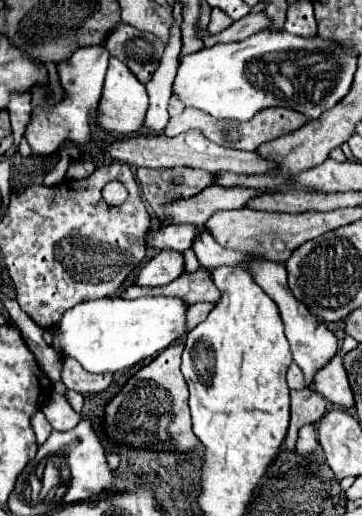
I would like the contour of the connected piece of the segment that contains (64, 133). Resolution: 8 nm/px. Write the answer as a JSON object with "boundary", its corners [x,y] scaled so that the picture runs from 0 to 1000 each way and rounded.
{"boundary":[[[293,91],[215,95],[215,103],[204,103],[204,110],[193,110],[193,118],[182,118],[182,126],[160,126],[166,161],[182,176],[182,188],[171,192],[171,200],[149,203],[144,211],[127,211],[127,215],[94,211],[88,234],[66,258],[66,266],[77,269],[77,277],[99,300],[144,300],[166,289],[166,281],[177,273],[204,273],[204,277],[249,273],[249,234],[271,211],[293,134],[298,134]]]}

